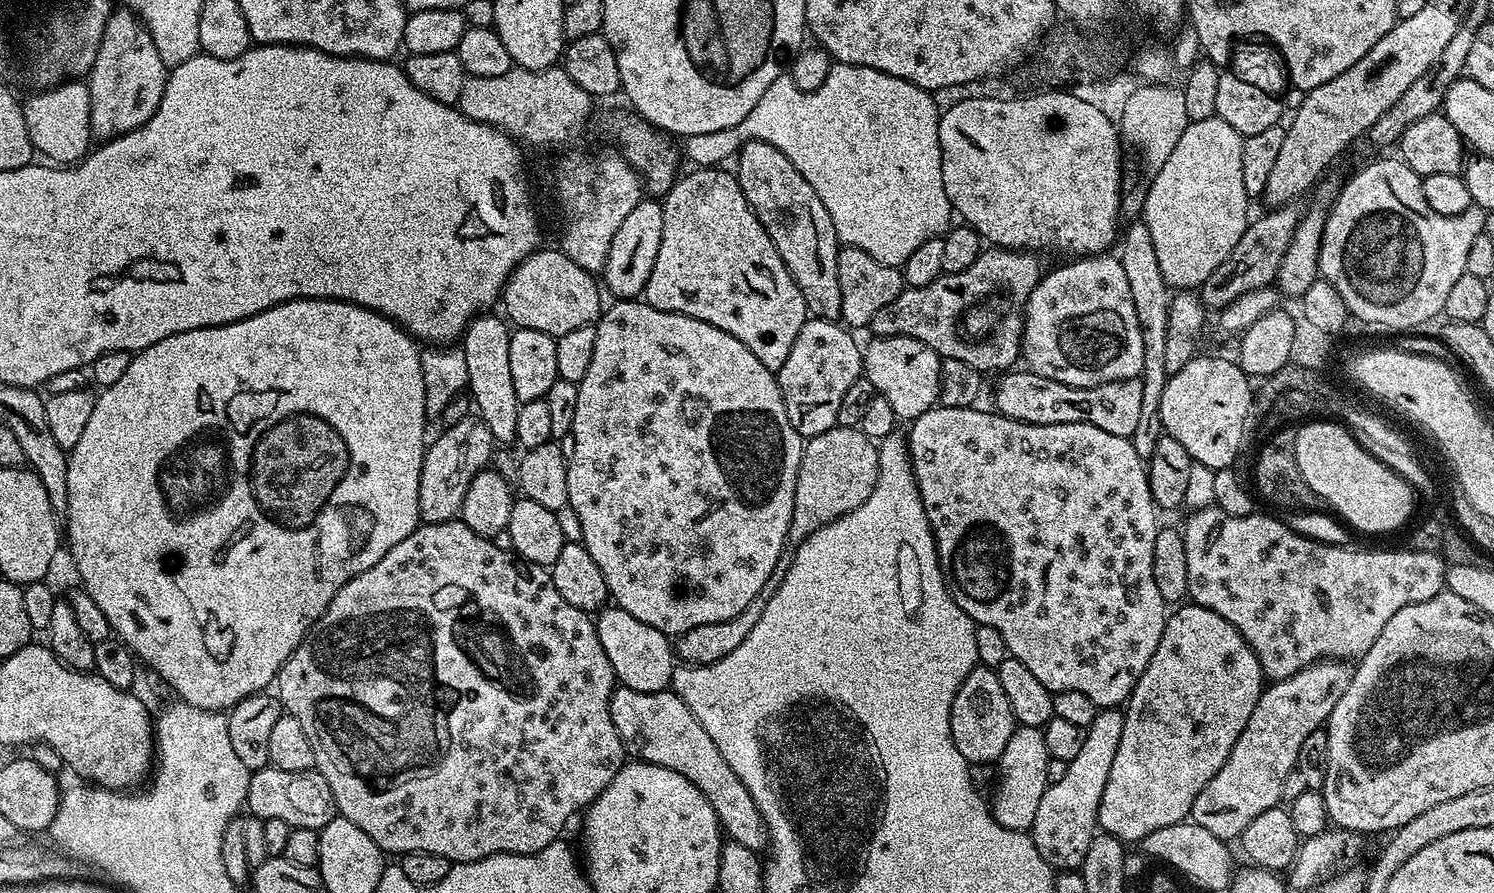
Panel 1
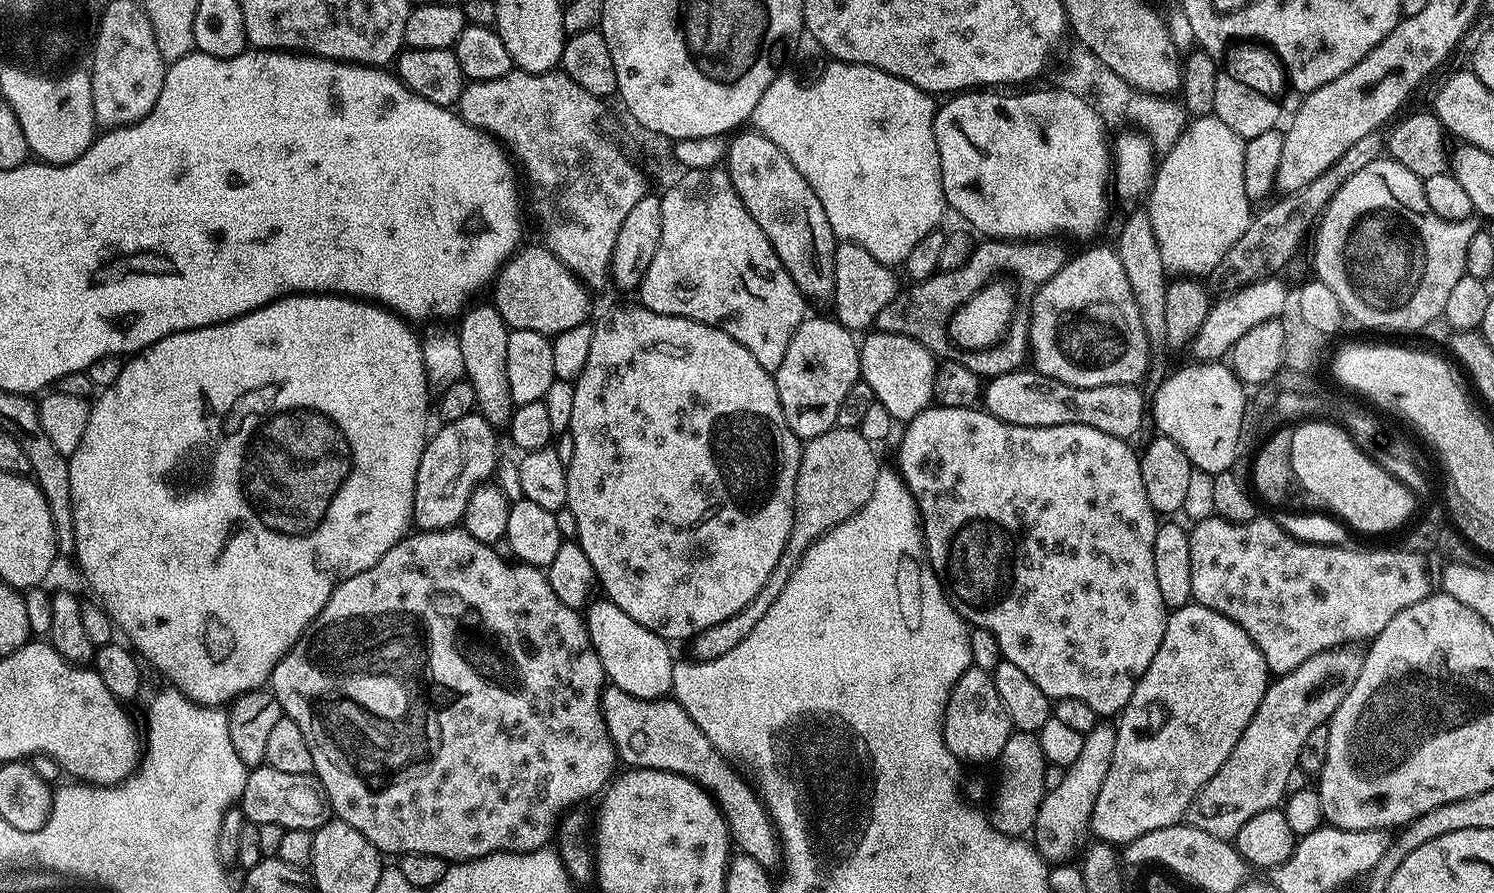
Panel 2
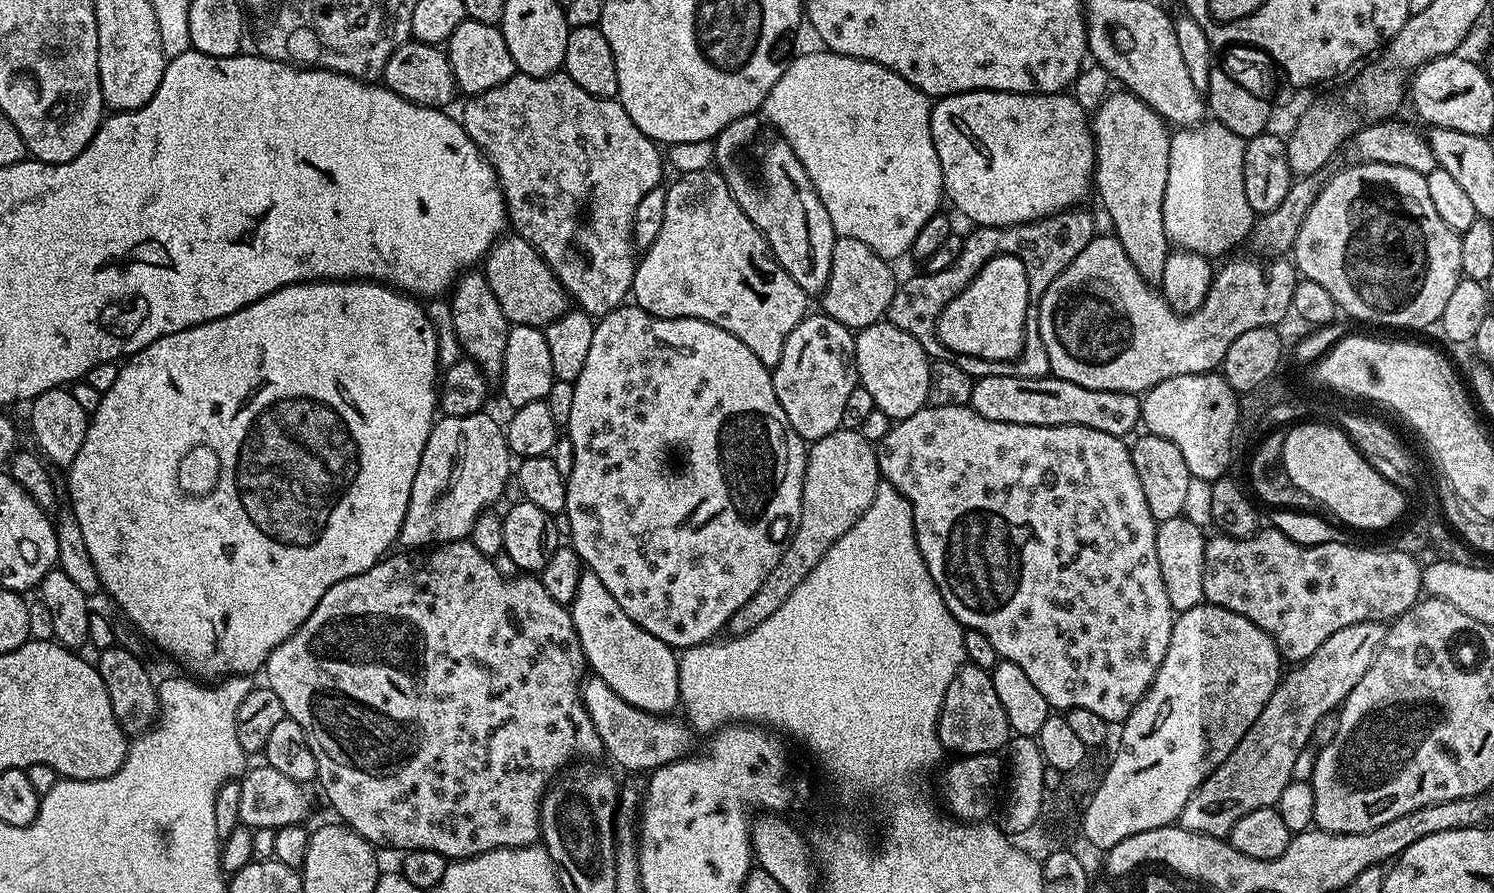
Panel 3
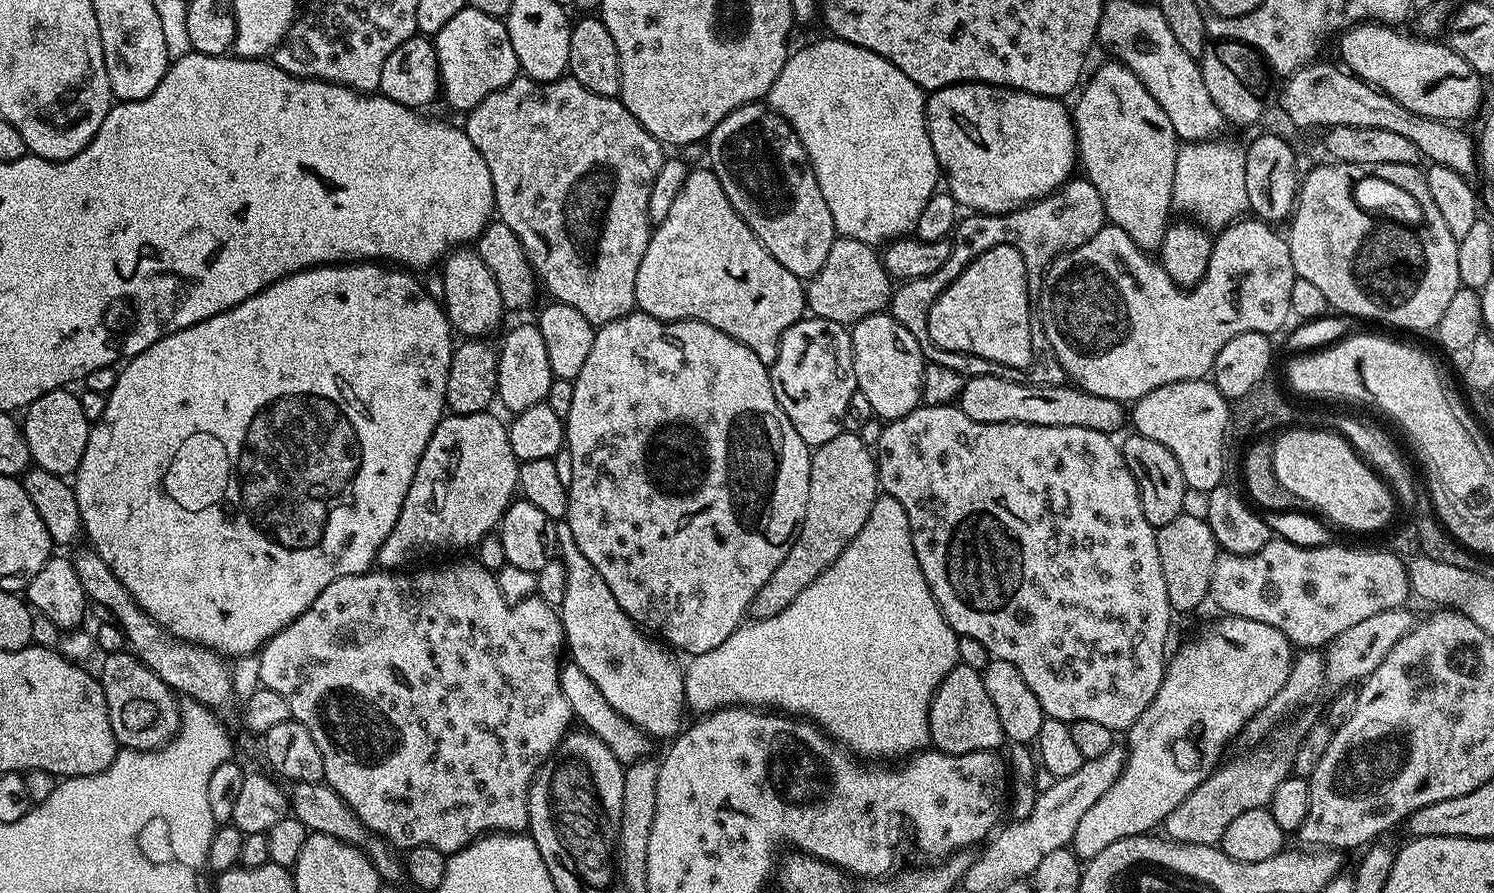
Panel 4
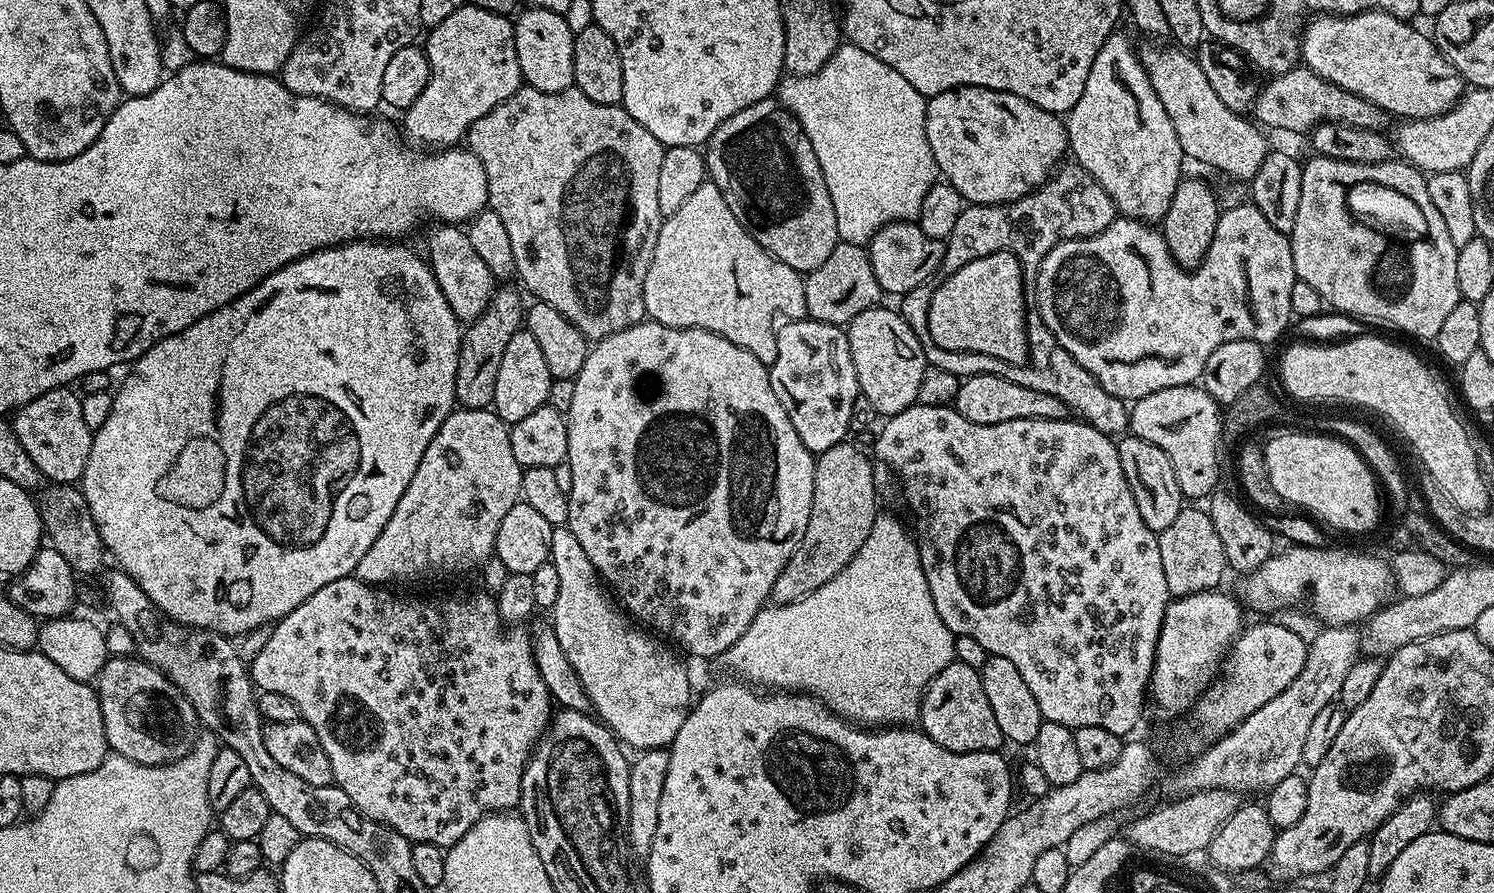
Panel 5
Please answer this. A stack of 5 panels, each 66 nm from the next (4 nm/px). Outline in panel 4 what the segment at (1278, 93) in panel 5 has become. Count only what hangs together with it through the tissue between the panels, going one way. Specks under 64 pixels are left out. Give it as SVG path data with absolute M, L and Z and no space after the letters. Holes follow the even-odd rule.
M1313 62L1308 67L1295 72L1283 81L1284 89L1280 92L1280 108L1288 115L1288 120L1296 128L1320 128L1327 130L1338 126L1354 126L1355 128L1369 128L1370 130L1390 130L1394 134L1402 134L1402 138L1410 138L1414 146L1420 151L1421 157L1432 164L1444 164L1450 170L1469 178L1475 177L1478 172L1478 148L1464 132L1459 132L1459 127L1449 126L1443 120L1431 120L1425 116L1414 114L1406 110L1398 102L1394 102L1385 92L1379 88L1373 88L1365 80L1353 76L1343 67L1332 64L1320 64Z

